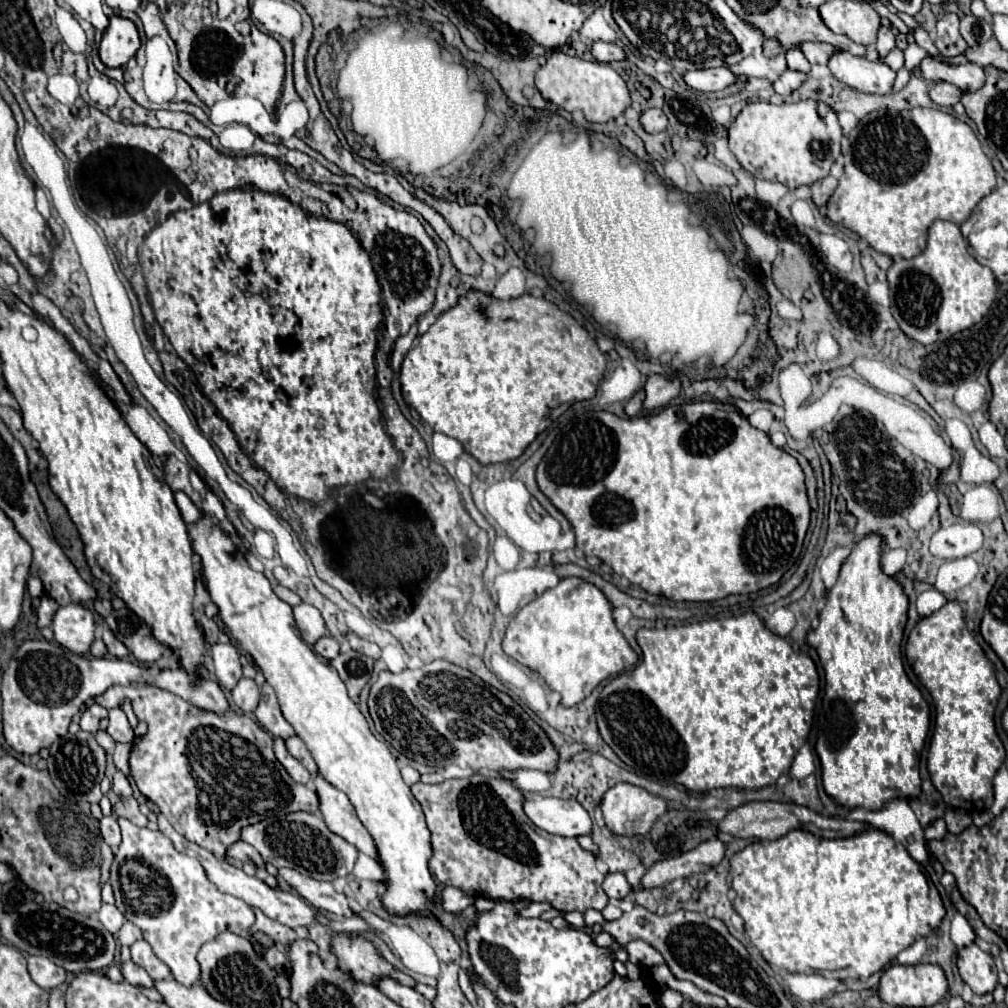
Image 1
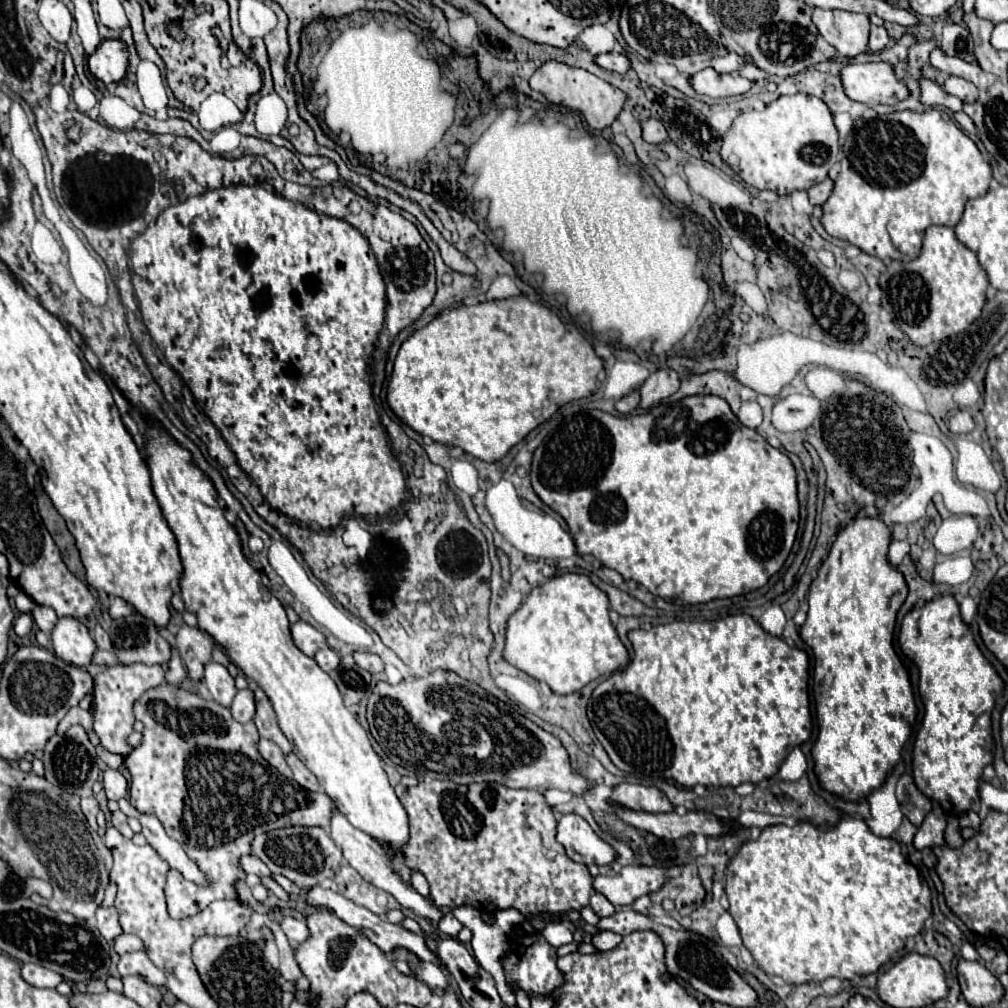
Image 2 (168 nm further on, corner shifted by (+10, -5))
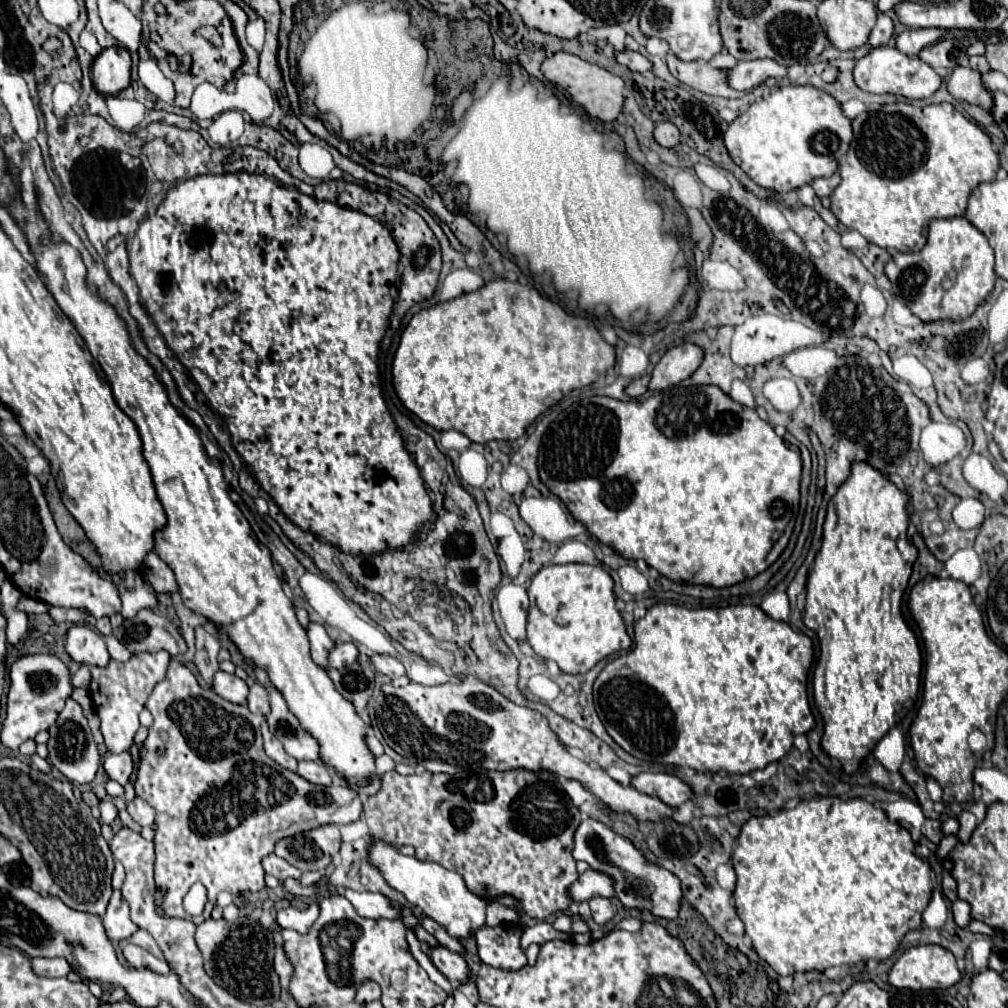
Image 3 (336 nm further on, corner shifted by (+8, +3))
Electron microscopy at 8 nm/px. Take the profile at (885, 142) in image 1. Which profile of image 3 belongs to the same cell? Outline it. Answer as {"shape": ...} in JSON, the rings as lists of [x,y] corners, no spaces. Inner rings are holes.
{"shape":[[[909,103],[883,105],[877,111],[867,111],[867,113],[861,113],[857,119],[853,119],[853,143],[851,143],[851,147],[849,147],[849,151],[847,151],[845,159],[841,161],[841,167],[839,167],[841,183],[831,195],[831,211],[845,227],[859,231],[873,245],[879,245],[885,249],[917,253],[925,245],[929,221],[935,217],[963,217],[971,191],[983,181],[993,181],[997,175],[997,169],[999,169],[999,155],[993,151],[989,135],[979,125],[967,121],[951,103],[937,103],[937,105],[925,105],[925,107],[915,107]]]}

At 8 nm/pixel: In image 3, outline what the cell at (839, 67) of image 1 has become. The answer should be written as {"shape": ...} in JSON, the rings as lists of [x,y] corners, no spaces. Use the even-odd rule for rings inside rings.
{"shape":[[[877,47],[871,49],[865,57],[861,57],[855,65],[855,83],[857,87],[861,87],[863,91],[869,93],[895,93],[895,95],[903,95],[907,99],[927,99],[931,97],[943,83],[943,77],[929,67],[927,63],[923,63],[917,57],[909,57],[901,51],[897,51],[895,47]]]}

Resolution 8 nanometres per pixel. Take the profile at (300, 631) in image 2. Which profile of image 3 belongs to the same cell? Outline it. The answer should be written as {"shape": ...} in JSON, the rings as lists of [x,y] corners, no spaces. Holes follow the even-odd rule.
{"shape":[[[311,623],[309,629],[307,629],[307,635],[309,635],[309,641],[311,641],[311,657],[313,657],[313,661],[327,671],[329,669],[327,655],[335,647],[335,643],[327,635],[325,627],[319,625],[319,623]]]}

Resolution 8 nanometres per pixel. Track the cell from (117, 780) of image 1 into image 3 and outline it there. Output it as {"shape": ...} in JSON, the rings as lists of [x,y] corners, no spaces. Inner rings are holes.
{"shape":[[[123,751],[123,753],[117,753],[117,755],[111,753],[111,755],[105,759],[103,767],[105,767],[107,775],[109,775],[113,781],[125,785],[125,783],[129,781],[131,773],[133,773],[133,759],[131,759],[131,753],[129,753],[129,751]]]}

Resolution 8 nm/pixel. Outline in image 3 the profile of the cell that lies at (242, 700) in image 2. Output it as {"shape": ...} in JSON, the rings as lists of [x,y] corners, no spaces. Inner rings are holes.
{"shape":[[[255,683],[251,687],[251,693],[249,693],[249,709],[251,709],[251,713],[263,713],[263,715],[269,713],[269,693],[259,683]]]}

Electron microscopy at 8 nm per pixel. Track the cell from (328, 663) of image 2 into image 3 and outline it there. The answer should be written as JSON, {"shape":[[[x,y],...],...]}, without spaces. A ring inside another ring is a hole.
{"shape":[[[339,643],[333,647],[333,651],[329,653],[329,665],[335,669],[343,669],[353,665],[353,661],[357,661],[357,645],[355,643]]]}

